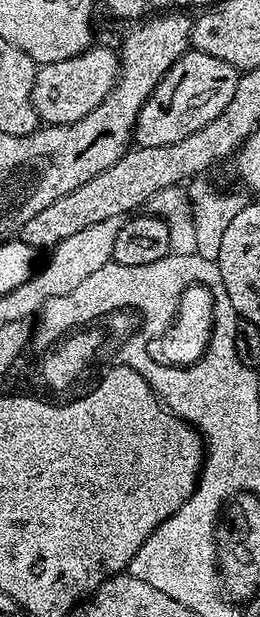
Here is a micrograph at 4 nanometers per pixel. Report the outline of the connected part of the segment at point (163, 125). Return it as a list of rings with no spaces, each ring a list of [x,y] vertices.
[[[195,50],[185,52],[141,106],[136,119],[135,143],[141,148],[170,146],[182,142],[182,138],[194,134],[194,130],[202,130],[206,122],[214,122],[214,118],[230,106],[230,98],[234,98],[240,78],[241,73],[230,66],[230,62],[222,62],[222,58],[214,58],[214,54]]]

